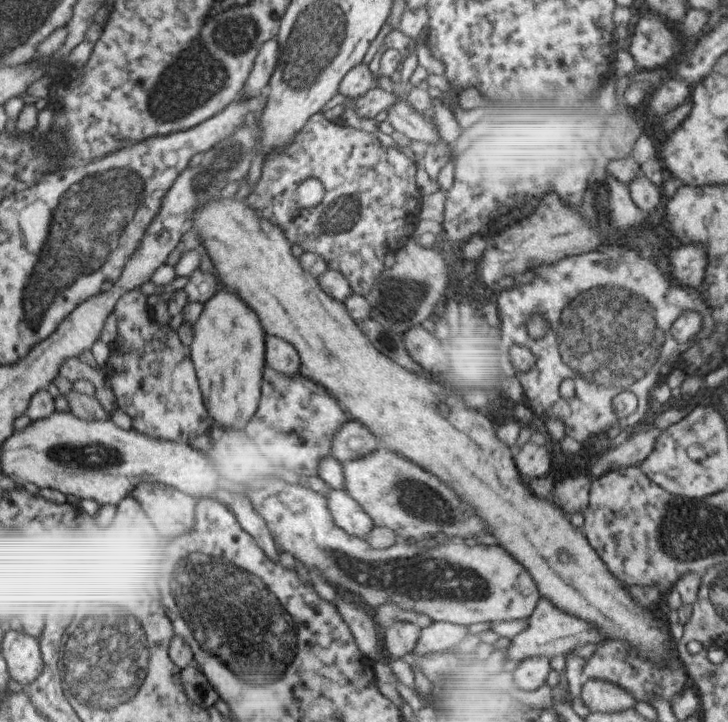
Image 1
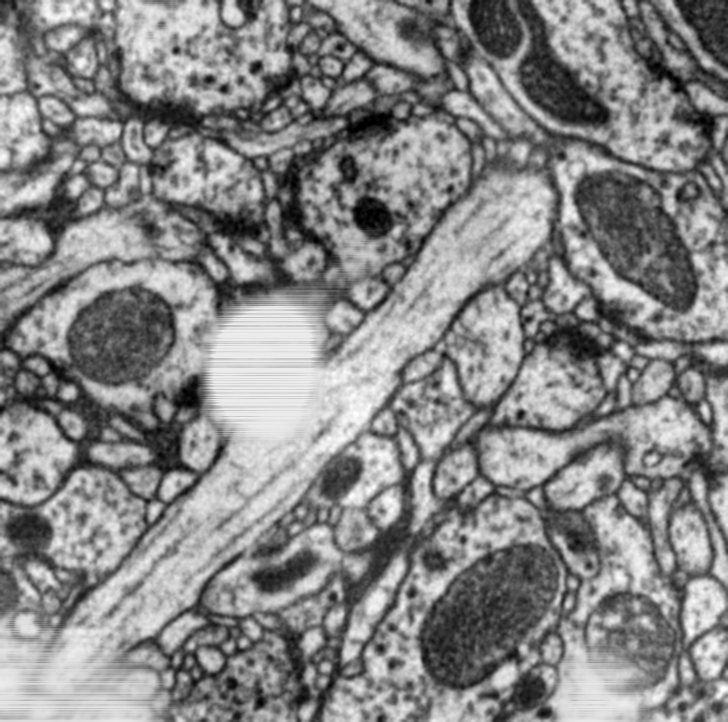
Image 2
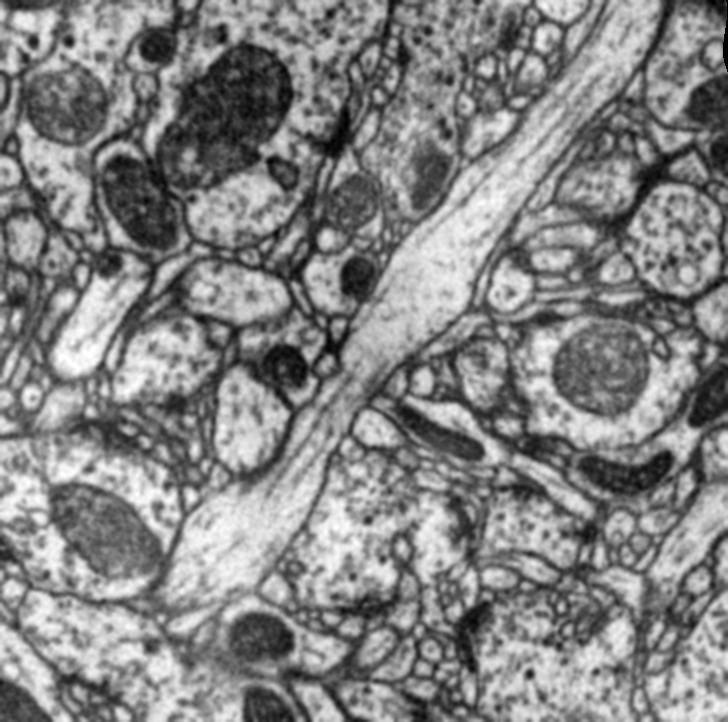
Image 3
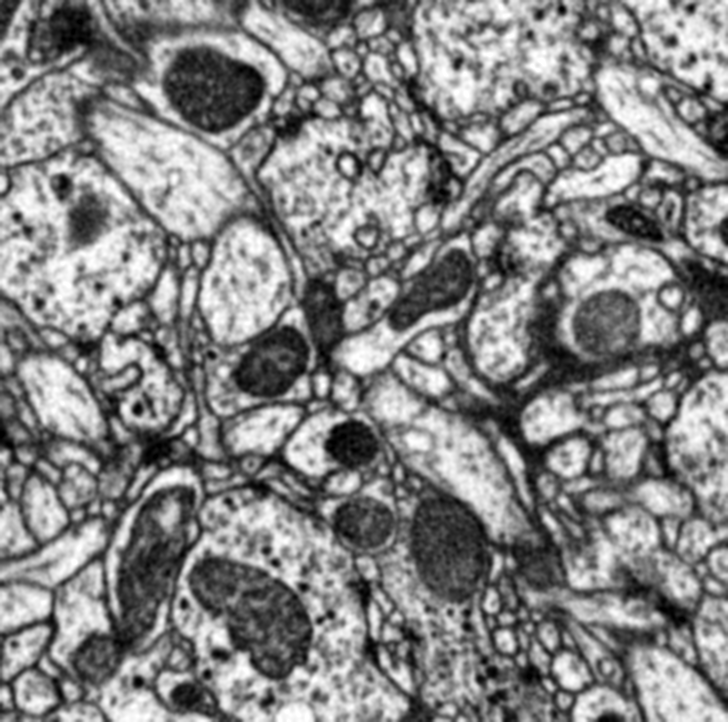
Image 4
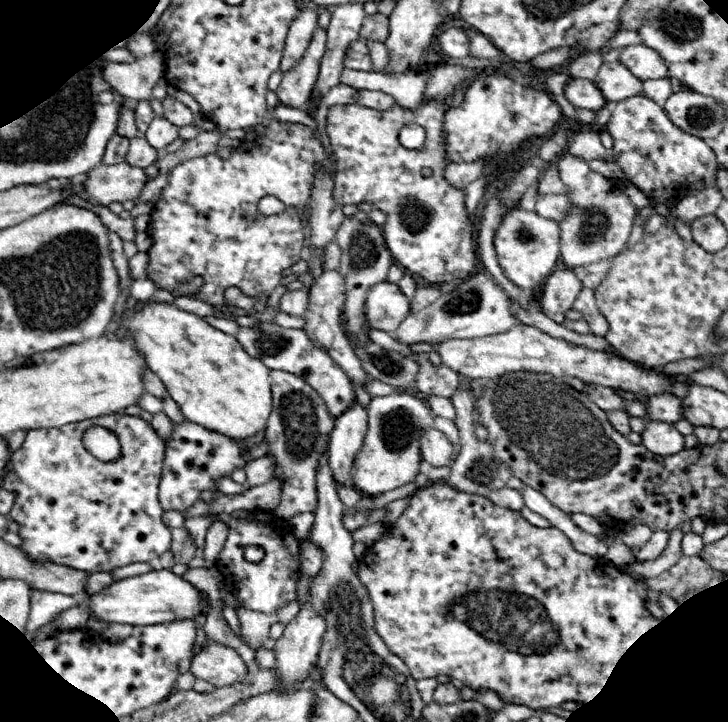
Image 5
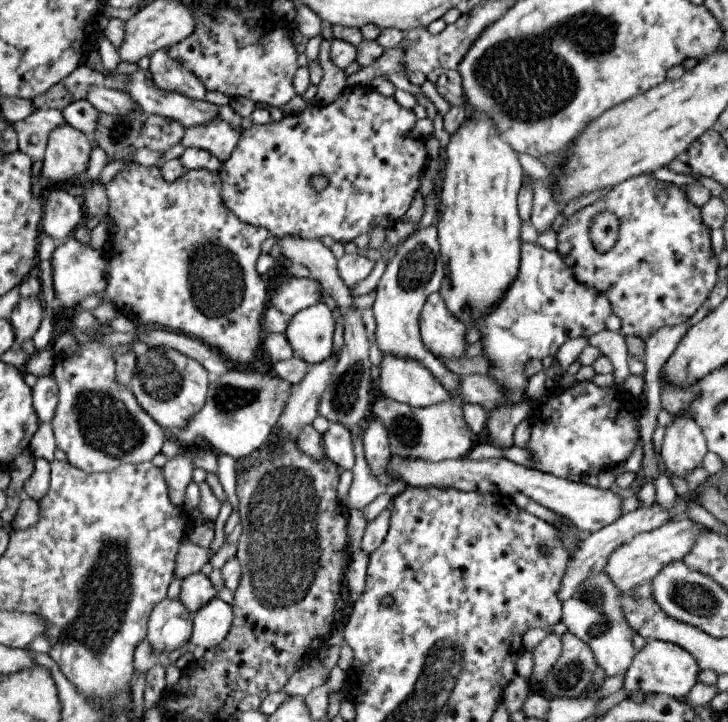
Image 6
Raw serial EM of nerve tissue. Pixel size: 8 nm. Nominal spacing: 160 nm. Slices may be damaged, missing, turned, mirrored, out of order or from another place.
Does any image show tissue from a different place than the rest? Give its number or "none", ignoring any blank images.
none

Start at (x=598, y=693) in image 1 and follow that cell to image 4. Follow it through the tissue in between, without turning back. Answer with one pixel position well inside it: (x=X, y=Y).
(x=569, y=673)

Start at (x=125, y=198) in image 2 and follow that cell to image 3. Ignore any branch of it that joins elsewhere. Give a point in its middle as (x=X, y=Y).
(x=618, y=524)

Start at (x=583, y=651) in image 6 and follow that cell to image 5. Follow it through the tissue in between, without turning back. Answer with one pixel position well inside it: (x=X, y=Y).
(x=467, y=720)

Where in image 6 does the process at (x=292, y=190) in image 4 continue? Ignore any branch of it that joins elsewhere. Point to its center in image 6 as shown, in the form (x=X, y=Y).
(x=362, y=143)

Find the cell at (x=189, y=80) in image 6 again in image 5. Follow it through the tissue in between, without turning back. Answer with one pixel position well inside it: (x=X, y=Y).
(x=300, y=33)

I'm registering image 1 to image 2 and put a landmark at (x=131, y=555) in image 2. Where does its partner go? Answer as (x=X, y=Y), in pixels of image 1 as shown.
(x=601, y=555)

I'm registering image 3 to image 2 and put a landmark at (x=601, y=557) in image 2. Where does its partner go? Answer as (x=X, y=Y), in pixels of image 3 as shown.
(x=102, y=184)

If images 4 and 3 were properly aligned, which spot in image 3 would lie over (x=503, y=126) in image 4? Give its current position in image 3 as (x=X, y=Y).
(x=539, y=583)

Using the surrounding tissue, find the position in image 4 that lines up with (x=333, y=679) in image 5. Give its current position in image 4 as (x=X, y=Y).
(x=110, y=578)

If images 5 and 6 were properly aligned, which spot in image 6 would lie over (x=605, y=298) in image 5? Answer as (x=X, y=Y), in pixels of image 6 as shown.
(x=151, y=491)

